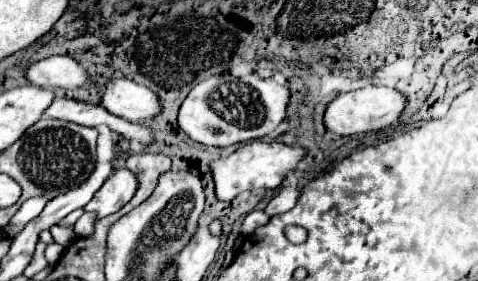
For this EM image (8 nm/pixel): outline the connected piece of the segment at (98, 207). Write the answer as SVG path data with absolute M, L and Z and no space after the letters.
M127 167L117 169L83 209L97 213L97 219L107 217L131 201L137 191L137 185L139 179L133 171L129 171Z

